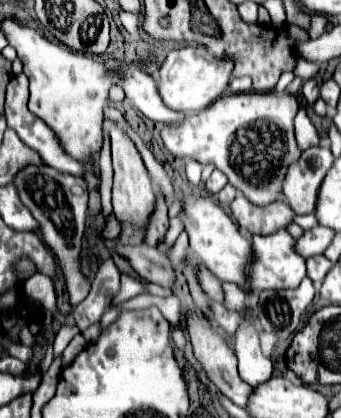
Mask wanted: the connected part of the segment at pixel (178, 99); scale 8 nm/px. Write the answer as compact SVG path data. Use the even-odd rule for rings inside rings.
M184 47L174 49L168 53L168 57L162 61L160 71L156 75L158 91L162 93L162 101L174 109L184 113L198 113L212 105L230 85L230 77L234 71L232 59L218 59L210 55L204 47Z

